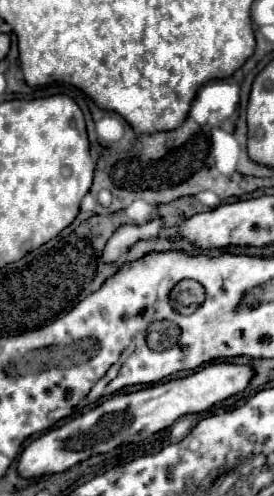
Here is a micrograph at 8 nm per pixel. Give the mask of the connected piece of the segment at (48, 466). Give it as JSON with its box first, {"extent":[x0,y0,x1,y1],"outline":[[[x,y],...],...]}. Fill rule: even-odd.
{"extent":[19,363,255,477],"outline":[[[213,363],[181,379],[157,383],[133,393],[113,395],[95,409],[89,409],[87,413],[69,419],[65,425],[55,427],[43,433],[39,439],[31,441],[19,457],[19,475],[39,477],[49,473],[61,473],[77,465],[79,461],[89,459],[91,455],[109,453],[119,445],[147,439],[149,435],[167,429],[169,425],[173,425],[173,421],[187,413],[203,413],[213,405],[241,393],[253,377],[255,371],[251,365]]]}

